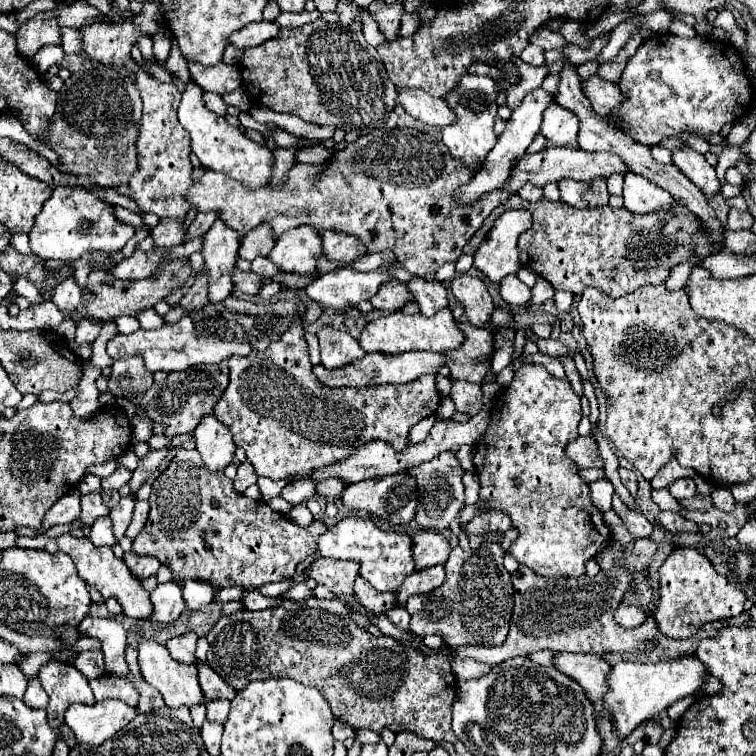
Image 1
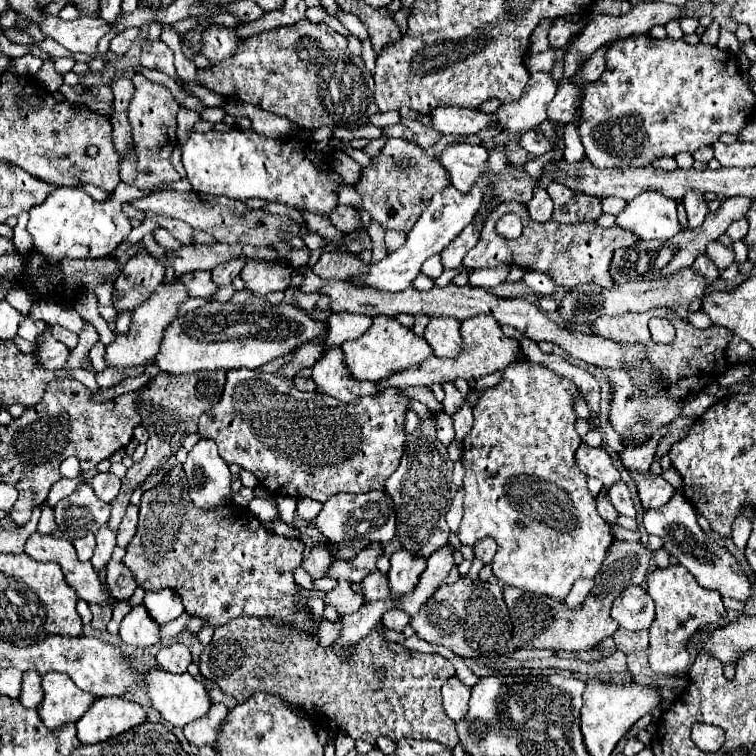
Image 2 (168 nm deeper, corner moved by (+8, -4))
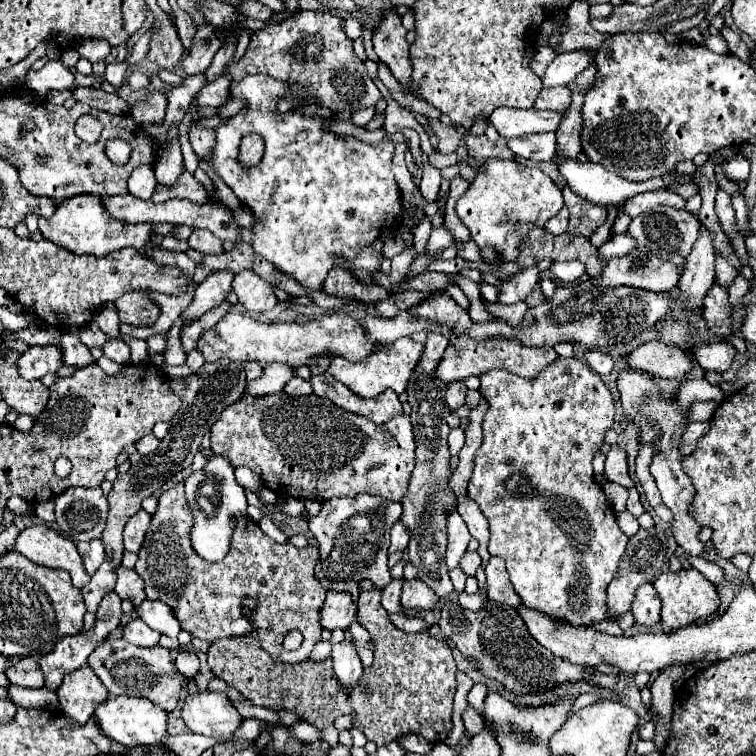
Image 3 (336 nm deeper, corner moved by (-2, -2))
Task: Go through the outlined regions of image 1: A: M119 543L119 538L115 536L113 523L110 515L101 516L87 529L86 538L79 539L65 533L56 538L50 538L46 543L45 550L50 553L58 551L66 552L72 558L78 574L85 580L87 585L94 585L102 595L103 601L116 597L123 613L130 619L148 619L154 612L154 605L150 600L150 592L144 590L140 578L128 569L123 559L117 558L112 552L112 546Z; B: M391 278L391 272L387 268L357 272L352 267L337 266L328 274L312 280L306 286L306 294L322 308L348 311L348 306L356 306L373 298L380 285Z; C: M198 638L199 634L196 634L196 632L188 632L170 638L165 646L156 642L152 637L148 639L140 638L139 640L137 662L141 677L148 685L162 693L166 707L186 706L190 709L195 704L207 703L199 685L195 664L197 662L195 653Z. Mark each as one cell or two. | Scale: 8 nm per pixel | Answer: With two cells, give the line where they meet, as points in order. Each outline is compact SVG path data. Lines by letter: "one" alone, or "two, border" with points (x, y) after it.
A: two, border (86, 537), (95, 545), (108, 545), (110, 547)
B: one
C: two, border (165, 645), (167, 651), (178, 661), (194, 663)

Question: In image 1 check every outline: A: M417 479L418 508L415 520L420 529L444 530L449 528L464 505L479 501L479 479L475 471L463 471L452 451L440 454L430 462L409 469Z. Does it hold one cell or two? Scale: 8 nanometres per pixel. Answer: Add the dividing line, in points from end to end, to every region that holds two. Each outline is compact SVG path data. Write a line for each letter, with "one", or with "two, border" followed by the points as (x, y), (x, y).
A: two, border (464, 471), (461, 481), (464, 488), (465, 504)

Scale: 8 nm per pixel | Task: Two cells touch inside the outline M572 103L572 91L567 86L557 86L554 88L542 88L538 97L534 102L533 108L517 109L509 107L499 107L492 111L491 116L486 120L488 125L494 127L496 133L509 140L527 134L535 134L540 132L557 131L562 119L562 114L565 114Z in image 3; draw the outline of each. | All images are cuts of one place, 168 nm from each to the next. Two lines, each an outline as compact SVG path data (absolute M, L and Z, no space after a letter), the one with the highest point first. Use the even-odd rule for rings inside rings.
M567 86L554 88L542 88L533 107L537 110L551 110L559 114L565 114L572 103L572 91Z
M499 107L492 111L486 120L494 127L496 133L509 140L527 134L557 131L562 114L551 110L517 109Z

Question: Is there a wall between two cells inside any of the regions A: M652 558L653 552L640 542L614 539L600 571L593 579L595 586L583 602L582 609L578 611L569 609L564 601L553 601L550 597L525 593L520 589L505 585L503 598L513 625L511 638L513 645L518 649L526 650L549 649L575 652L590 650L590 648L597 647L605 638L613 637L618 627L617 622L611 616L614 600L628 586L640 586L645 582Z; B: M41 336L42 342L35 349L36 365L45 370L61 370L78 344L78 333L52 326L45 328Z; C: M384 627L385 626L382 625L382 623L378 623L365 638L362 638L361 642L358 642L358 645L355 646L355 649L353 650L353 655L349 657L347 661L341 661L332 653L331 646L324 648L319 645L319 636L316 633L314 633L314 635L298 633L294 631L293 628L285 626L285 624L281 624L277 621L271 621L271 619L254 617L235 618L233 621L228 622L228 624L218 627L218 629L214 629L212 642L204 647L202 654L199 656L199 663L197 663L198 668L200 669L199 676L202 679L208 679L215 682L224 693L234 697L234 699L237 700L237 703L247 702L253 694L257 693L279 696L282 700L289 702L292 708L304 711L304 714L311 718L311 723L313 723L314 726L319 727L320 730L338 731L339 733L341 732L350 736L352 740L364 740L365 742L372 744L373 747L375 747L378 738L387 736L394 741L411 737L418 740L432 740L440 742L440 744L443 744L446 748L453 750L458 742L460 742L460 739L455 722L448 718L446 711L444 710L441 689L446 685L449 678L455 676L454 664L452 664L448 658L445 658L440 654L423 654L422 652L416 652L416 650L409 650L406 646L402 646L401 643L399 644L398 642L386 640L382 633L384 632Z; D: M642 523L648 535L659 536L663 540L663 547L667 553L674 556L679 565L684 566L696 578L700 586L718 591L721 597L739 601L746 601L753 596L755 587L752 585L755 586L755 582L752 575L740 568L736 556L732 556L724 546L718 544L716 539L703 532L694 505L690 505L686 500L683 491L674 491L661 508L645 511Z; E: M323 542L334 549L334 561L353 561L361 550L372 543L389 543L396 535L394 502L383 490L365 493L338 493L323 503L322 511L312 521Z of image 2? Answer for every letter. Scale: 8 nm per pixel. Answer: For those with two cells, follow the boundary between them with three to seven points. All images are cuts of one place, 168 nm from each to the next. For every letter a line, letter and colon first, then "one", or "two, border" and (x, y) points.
A: one
B: two, border (50, 328), (51, 333), (70, 351)
C: one
D: one
E: one

